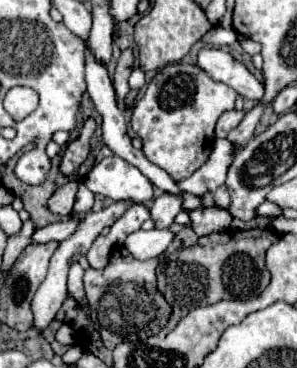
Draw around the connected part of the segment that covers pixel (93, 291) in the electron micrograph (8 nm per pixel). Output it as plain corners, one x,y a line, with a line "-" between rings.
118,248
104,268
86,270
84,290
92,310
90,318
108,350
114,350
120,342
138,342
154,336
166,326
172,308
156,288
156,264
158,258
140,262
126,248

